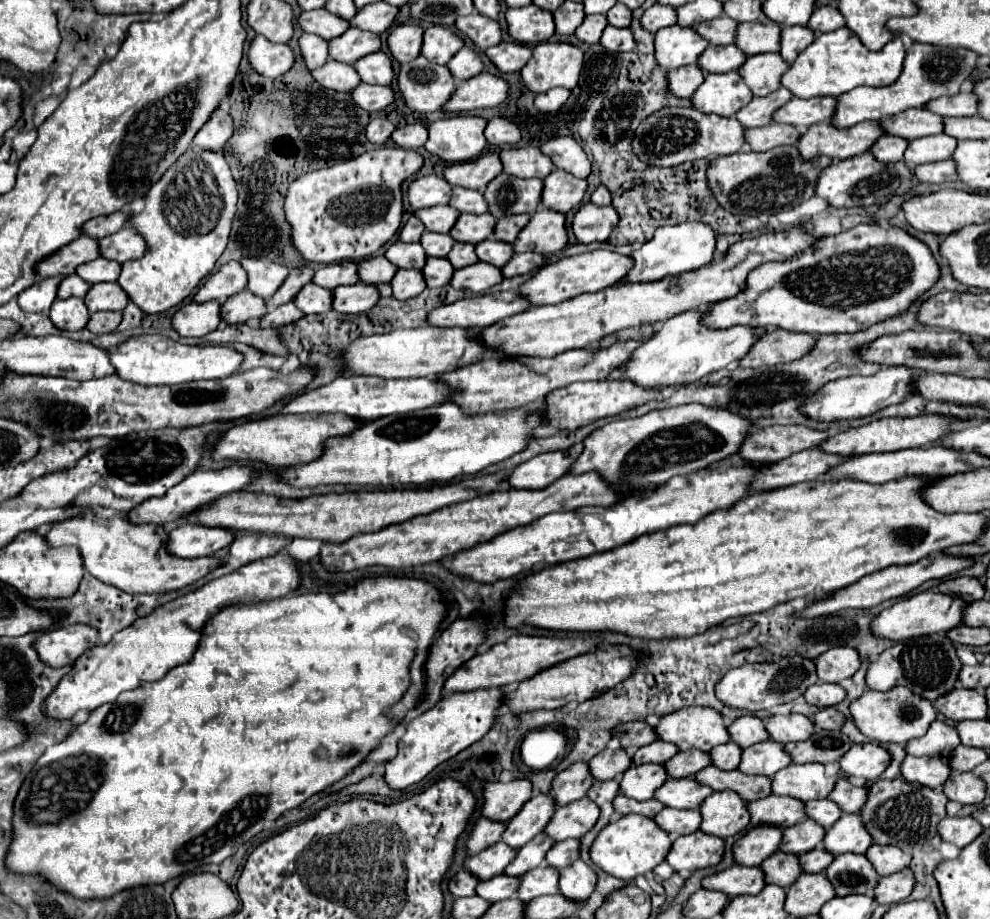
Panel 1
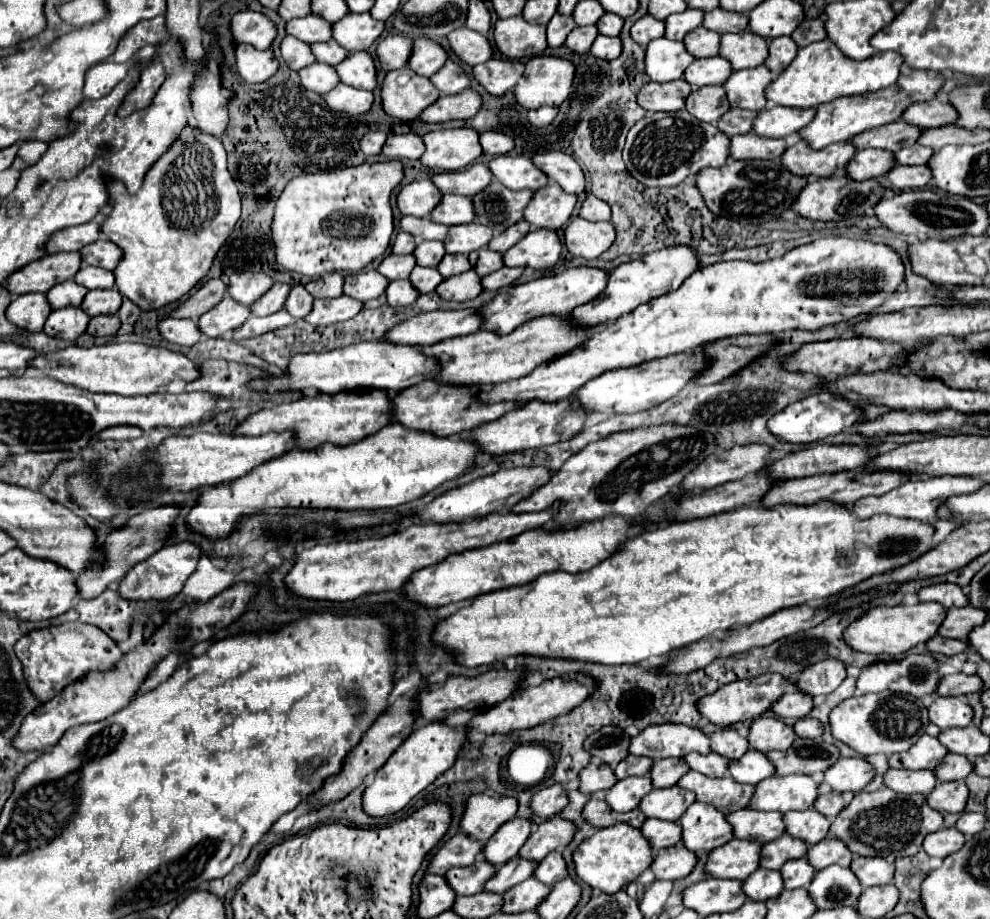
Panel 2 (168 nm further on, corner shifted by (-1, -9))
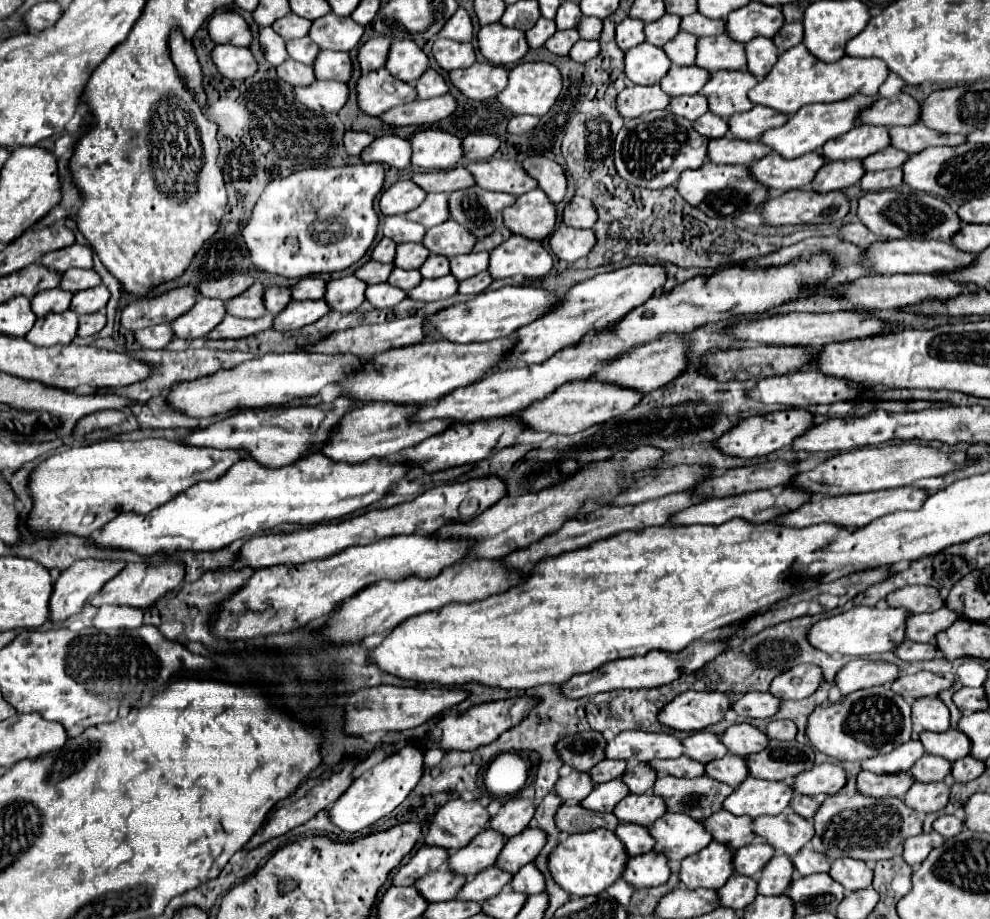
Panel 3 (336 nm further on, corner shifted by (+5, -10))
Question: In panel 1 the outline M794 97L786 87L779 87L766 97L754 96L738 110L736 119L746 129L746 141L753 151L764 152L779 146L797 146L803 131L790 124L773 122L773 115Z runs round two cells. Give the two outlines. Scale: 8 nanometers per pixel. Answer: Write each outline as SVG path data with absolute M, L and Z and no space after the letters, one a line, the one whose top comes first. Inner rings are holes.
M779 87L766 97L754 96L750 103L738 110L736 119L745 129L762 128L773 124L773 115L794 97L786 87Z
M773 122L762 128L746 129L746 141L753 151L764 152L779 146L797 146L803 131L790 124Z

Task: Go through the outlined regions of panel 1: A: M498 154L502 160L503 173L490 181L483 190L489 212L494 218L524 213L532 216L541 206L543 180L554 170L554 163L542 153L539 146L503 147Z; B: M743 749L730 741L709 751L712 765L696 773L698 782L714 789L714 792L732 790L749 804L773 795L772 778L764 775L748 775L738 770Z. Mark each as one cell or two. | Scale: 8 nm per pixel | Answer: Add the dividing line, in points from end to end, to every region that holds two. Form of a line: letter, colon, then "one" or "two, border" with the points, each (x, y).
A: two, border (503, 172), (521, 177), (537, 177), (542, 180)
B: two, border (712, 764), (722, 769), (737, 769)

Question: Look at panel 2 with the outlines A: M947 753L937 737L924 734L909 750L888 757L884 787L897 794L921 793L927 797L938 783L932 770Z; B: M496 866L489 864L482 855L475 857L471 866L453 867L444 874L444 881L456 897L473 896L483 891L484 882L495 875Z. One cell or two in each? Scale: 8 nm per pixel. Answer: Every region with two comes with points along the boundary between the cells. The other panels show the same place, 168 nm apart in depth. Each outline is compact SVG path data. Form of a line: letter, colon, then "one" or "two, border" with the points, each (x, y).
A: two, border (889, 769), (927, 768), (931, 771)
B: one

